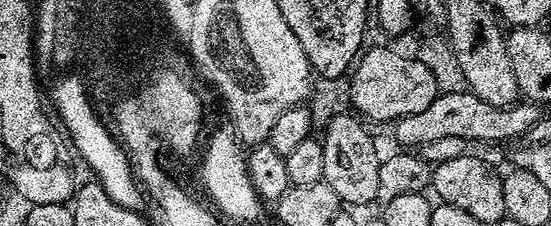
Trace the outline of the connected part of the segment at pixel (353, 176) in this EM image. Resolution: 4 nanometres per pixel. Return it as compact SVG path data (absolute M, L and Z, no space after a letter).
M345 113L338 115L326 123L324 127L326 136L321 136L320 139L322 148L324 149L324 173L322 174L322 178L336 189L339 200L341 200L343 204L370 202L373 204L378 197L382 159L380 158L380 154L378 155L378 147L374 144L374 139L370 136L370 131L365 125L367 126L357 114Z

